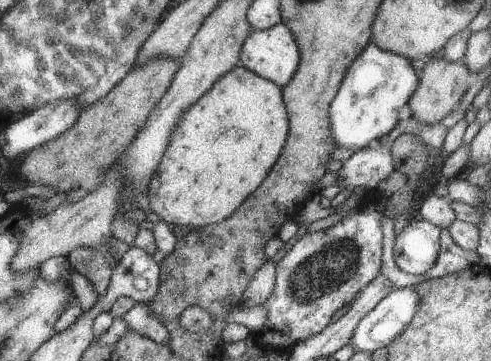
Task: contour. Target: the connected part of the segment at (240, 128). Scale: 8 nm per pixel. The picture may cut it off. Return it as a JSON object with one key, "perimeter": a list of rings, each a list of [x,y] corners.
{"perimeter":[[[242,65],[232,68],[183,113],[173,129],[163,159],[148,185],[149,210],[167,224],[190,226],[191,229],[213,225],[230,217],[247,199],[247,195],[263,183],[263,177],[269,175],[281,155],[289,134],[288,115],[282,87]]]}

